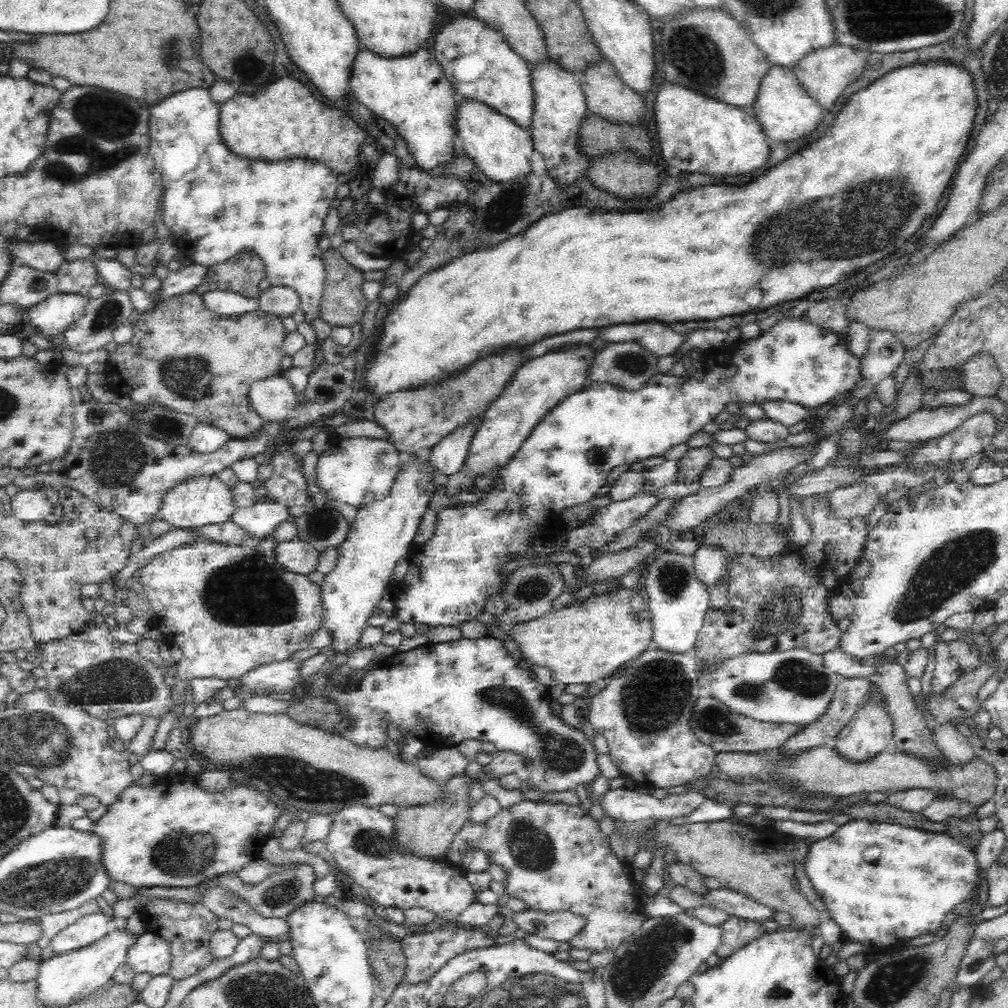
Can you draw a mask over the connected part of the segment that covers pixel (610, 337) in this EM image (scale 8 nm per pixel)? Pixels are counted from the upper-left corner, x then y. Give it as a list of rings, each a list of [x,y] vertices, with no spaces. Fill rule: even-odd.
[[[643,322],[616,324],[598,328],[600,338],[610,343],[636,342],[655,357],[674,356],[686,342],[687,334],[678,334],[667,323]]]

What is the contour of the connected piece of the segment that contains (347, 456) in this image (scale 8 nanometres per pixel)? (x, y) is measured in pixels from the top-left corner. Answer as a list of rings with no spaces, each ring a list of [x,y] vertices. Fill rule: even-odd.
[[[332,437],[332,443],[326,453],[318,459],[316,468],[318,486],[328,492],[331,500],[360,508],[370,501],[382,500],[390,494],[403,455],[386,439],[357,437],[342,440]]]

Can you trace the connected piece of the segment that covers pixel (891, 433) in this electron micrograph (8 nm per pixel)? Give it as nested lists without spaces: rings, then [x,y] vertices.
[[[973,397],[965,406],[947,405],[931,410],[919,409],[912,416],[907,417],[900,423],[894,424],[892,427],[884,429],[884,432],[875,434],[878,440],[900,440],[907,442],[928,441],[932,438],[944,436],[948,432],[952,432],[970,416],[978,414],[978,412],[993,412],[997,421],[1000,420],[1002,414],[1006,414],[1006,404],[1000,403],[995,397]]]

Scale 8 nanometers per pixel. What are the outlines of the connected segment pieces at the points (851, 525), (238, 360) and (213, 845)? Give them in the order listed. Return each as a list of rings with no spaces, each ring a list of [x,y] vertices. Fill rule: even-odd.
[[[809,494],[800,498],[804,520],[808,522],[812,536],[804,546],[798,546],[786,553],[769,557],[741,554],[734,557],[727,572],[727,603],[720,610],[709,609],[697,634],[692,653],[697,658],[714,661],[734,657],[743,652],[786,652],[786,650],[807,650],[816,655],[837,648],[842,631],[837,620],[828,610],[828,600],[838,593],[841,583],[848,581],[854,566],[864,557],[868,541],[868,520],[865,516],[837,517],[833,508],[822,496]]]
[[[247,251],[234,259],[228,259],[225,263],[212,265],[208,270],[204,282],[194,291],[173,296],[167,303],[160,301],[150,311],[141,313],[134,326],[132,339],[126,344],[117,345],[113,352],[109,352],[105,363],[105,375],[109,378],[111,389],[121,395],[128,395],[133,402],[156,402],[169,406],[175,412],[196,416],[198,423],[220,428],[231,439],[243,439],[259,430],[265,422],[250,403],[248,384],[260,378],[264,380],[269,376],[283,374],[281,358],[286,355],[283,351],[283,342],[288,335],[282,325],[282,318],[260,308],[243,315],[221,317],[206,310],[201,304],[200,294],[214,289],[234,291],[245,297],[258,297],[261,294],[258,288],[260,280],[266,277],[265,266],[258,255]]]
[[[200,775],[163,776],[156,778],[150,786],[133,781],[108,806],[91,830],[104,839],[102,858],[111,881],[120,881],[139,889],[153,887],[179,887],[188,889],[202,884],[220,874],[236,874],[246,862],[261,859],[261,850],[274,830],[280,808],[258,790],[238,782],[222,790],[210,791],[202,787]]]

